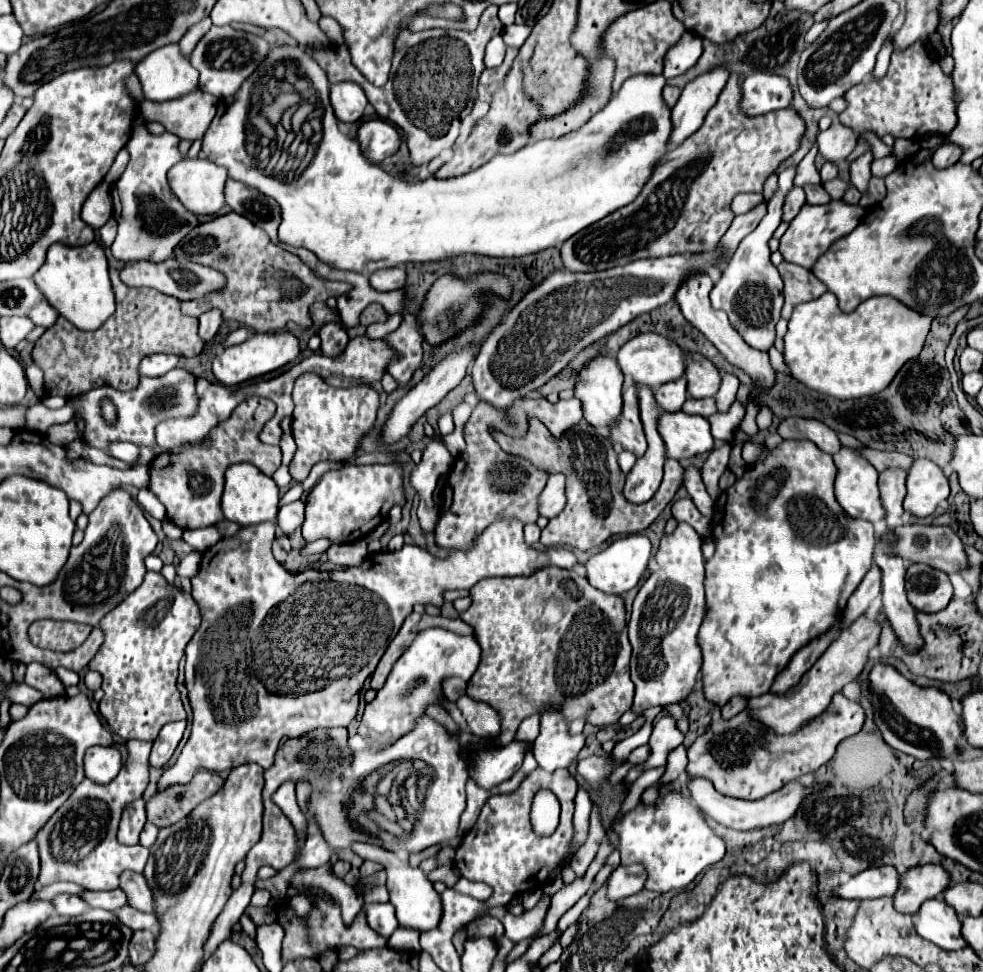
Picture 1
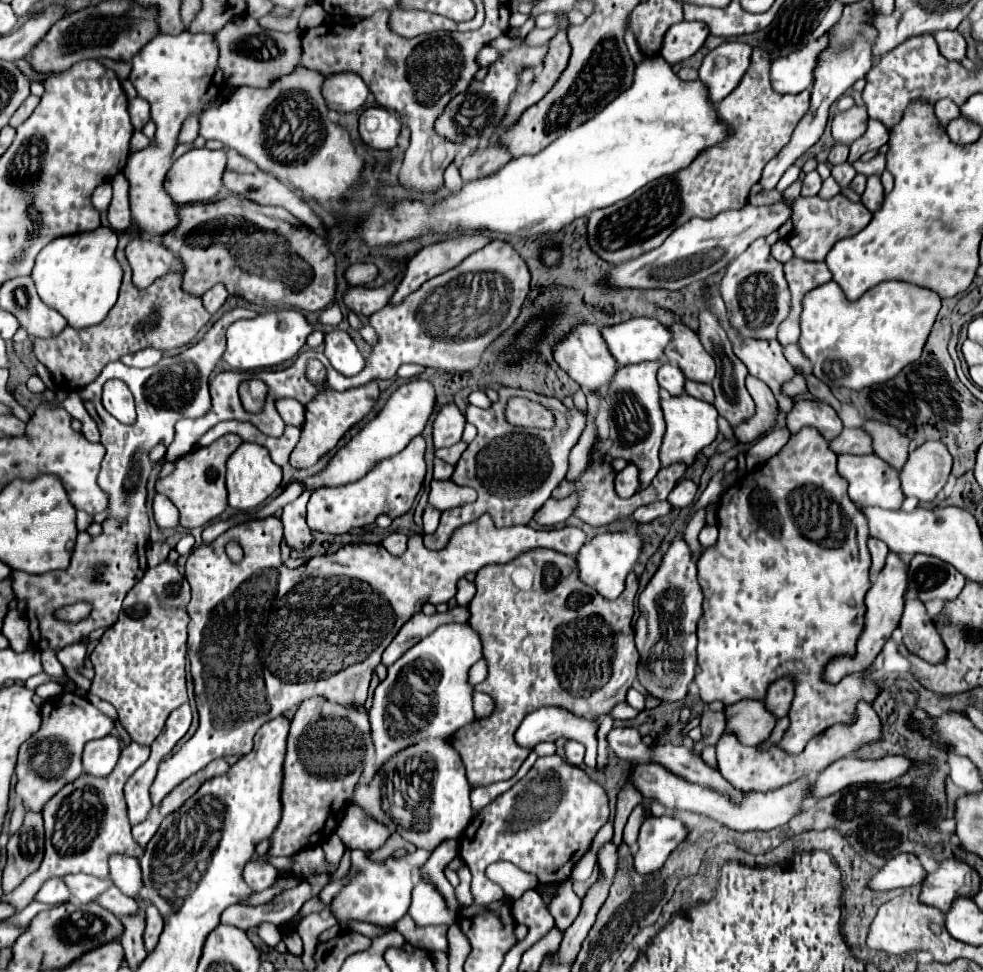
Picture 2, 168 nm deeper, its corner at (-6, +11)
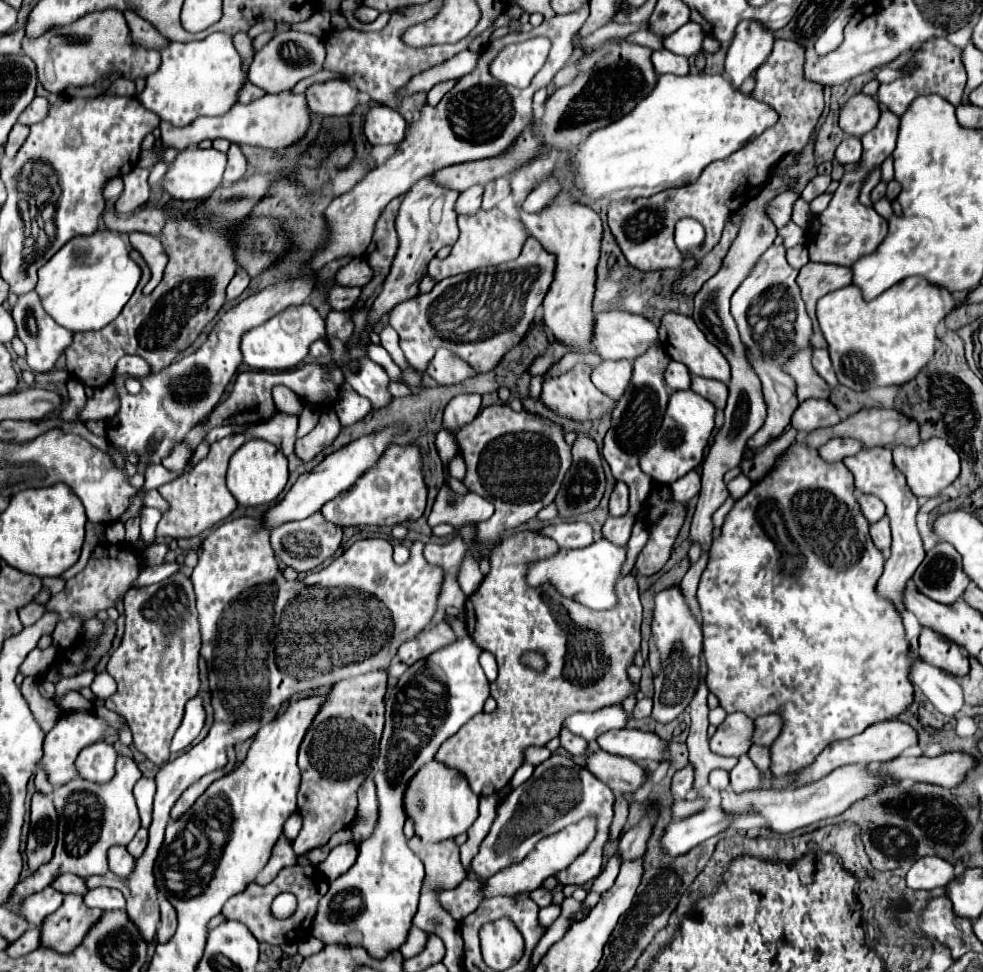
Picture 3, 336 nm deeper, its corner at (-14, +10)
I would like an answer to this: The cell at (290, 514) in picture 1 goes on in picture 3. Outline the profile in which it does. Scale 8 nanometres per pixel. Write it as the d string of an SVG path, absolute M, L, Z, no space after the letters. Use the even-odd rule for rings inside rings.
M314 513L314 515L310 515L308 519L302 519L302 521L284 523L280 527L276 527L270 535L276 557L286 567L292 567L296 573L312 571L312 569L320 567L324 561L328 561L338 551L340 539L342 539L342 527L338 527L334 523L328 523L322 517L322 513Z

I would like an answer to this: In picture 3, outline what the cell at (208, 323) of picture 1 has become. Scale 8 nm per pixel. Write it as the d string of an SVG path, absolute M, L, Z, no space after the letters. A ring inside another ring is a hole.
M238 269L238 273L234 275L234 279L230 281L230 285L228 285L228 289L226 289L228 299L236 299L248 285L250 285L250 275L246 275L246 271Z

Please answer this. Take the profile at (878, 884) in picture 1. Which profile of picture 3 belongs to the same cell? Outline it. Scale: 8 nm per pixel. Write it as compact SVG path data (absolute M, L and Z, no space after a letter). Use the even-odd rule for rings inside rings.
M922 857L914 863L914 867L906 875L906 883L912 889L926 889L932 891L936 887L946 887L954 879L952 863L940 857Z

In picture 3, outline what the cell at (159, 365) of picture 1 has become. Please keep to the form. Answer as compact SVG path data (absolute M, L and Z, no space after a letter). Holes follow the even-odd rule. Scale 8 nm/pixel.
M126 355L118 361L116 369L114 369L114 375L134 375L134 377L142 377L142 375L148 375L150 373L150 367L144 363L142 357L136 357L136 355Z

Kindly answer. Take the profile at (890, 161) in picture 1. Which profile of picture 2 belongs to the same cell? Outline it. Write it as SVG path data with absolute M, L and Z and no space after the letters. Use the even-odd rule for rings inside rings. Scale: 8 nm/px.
M878 154L878 156L874 156L870 162L860 162L856 160L853 164L853 167L856 168L856 172L862 172L862 174L882 174L884 172L884 168L886 168L886 156L884 154Z

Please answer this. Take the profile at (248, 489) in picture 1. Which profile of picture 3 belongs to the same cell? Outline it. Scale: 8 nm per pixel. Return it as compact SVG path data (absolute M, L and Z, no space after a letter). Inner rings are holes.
M248 439L230 459L228 465L228 475L226 475L226 483L230 493L236 497L236 501L240 505L268 505L272 503L282 489L286 487L288 481L288 459L286 455L282 455L282 451L278 451L278 447L274 447L272 443L264 441L264 439Z

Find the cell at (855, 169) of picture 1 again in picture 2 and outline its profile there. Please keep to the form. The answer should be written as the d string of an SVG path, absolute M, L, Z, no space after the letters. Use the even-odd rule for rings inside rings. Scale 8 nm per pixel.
M868 176L868 184L866 184L866 190L862 194L862 204L876 212L880 208L884 200L884 188L882 188L882 182L880 182L880 176Z

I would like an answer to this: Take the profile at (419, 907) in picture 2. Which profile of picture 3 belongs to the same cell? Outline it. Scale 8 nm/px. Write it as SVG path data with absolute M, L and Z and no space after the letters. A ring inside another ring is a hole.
M436 759L426 763L410 781L404 805L408 817L412 817L416 823L416 835L432 843L466 833L478 817L478 795L472 793L464 775L438 763Z

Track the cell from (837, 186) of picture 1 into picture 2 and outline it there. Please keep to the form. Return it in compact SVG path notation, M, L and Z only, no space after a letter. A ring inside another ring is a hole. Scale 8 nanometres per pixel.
M830 176L830 178L826 178L824 180L824 184L822 184L822 190L818 192L818 196L822 196L822 198L830 198L830 196L836 196L836 194L840 194L840 184Z

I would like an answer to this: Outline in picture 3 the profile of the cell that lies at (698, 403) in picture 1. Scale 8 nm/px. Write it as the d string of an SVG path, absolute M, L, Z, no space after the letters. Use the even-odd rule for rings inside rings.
M692 377L692 391L708 399L716 409L724 409L726 397L728 397L728 387L722 381L716 379L702 379L702 377Z

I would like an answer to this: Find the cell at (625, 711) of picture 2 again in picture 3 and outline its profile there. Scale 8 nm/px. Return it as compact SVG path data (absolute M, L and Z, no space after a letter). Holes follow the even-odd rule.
M642 697L634 707L634 717L642 719L642 717L650 717L650 713L652 713L652 699L650 697Z

